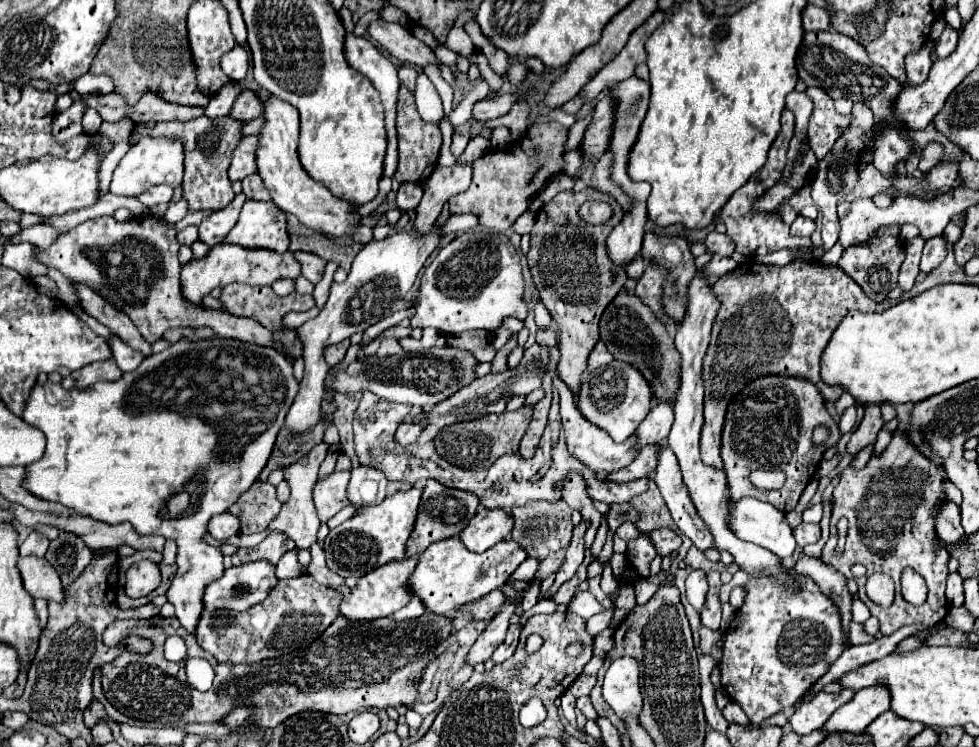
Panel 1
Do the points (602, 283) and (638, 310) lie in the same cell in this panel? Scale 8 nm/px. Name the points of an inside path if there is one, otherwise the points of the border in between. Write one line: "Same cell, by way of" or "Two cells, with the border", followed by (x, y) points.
Two cells, with the border (600, 341), (601, 316), (603, 315), (605, 308), (614, 300), (614, 297), (617, 296), (617, 294), (624, 288)

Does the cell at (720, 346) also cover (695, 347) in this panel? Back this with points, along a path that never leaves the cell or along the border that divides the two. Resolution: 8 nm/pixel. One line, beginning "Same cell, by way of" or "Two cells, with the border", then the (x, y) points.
Two cells, with the border (704, 402), (702, 361), (710, 344), (713, 322), (717, 317), (720, 306), (713, 292)

